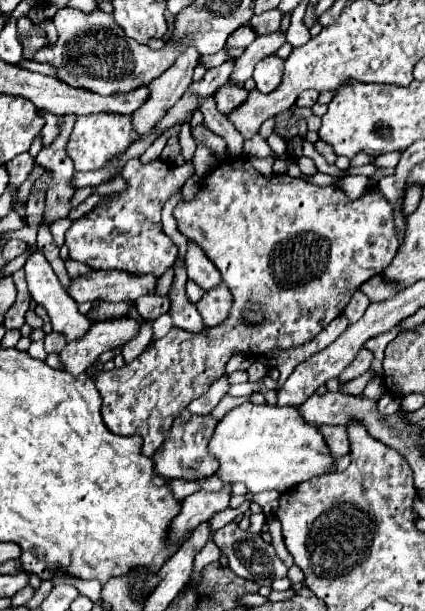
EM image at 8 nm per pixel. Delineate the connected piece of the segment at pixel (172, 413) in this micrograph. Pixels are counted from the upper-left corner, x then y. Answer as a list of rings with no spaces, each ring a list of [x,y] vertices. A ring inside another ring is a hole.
[[[228,159],[220,163],[218,169],[204,177],[194,201],[178,203],[174,217],[180,233],[202,247],[206,257],[220,271],[222,281],[228,285],[234,297],[230,315],[222,325],[208,327],[202,333],[172,327],[132,363],[126,363],[122,369],[102,371],[94,381],[102,395],[102,417],[106,427],[118,435],[140,435],[144,439],[142,455],[152,457],[166,439],[166,433],[170,433],[174,417],[226,373],[224,367],[232,355],[252,353],[260,357],[272,349],[292,349],[314,339],[344,311],[352,293],[364,281],[382,273],[394,259],[400,243],[392,213],[394,207],[378,189],[368,189],[360,199],[352,201],[338,187],[316,187],[302,177],[278,173],[260,175],[248,159]],[[344,265],[348,267],[348,273],[338,271]],[[328,267],[334,267],[334,271],[324,273]]]

